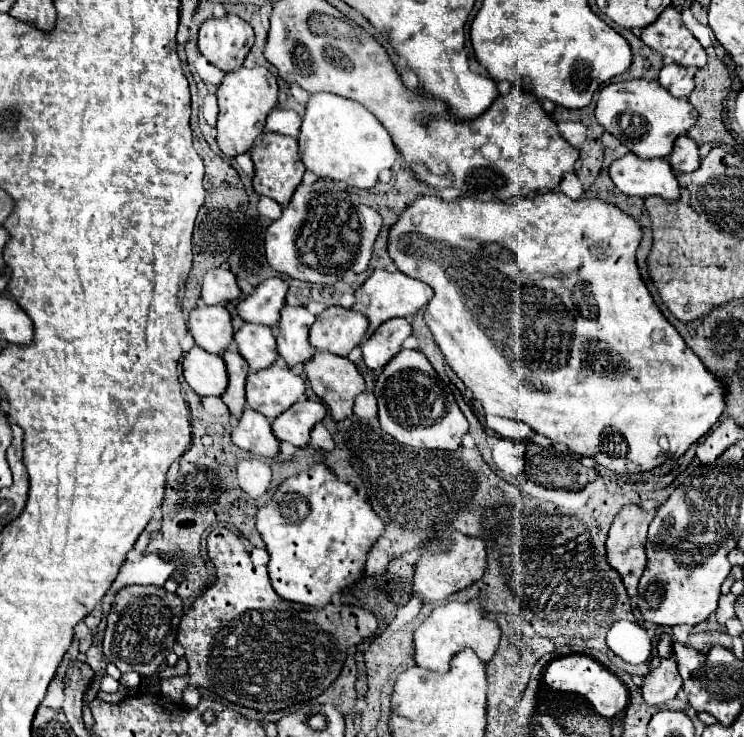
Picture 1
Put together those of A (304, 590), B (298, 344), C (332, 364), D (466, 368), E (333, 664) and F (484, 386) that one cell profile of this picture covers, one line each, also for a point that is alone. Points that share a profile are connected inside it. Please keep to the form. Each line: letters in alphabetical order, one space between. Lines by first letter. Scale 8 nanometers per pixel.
A
B
C
D F
E

